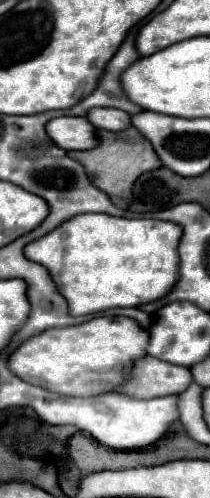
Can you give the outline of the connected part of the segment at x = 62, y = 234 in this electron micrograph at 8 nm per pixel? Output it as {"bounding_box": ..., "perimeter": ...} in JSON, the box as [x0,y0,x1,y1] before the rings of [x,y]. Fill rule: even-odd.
{"bounding_box":[24,213,180,315],"perimeter":[[[80,213],[28,243],[24,255],[48,269],[56,289],[68,301],[70,315],[90,315],[162,299],[176,281],[178,241],[180,225],[176,223]]]}

